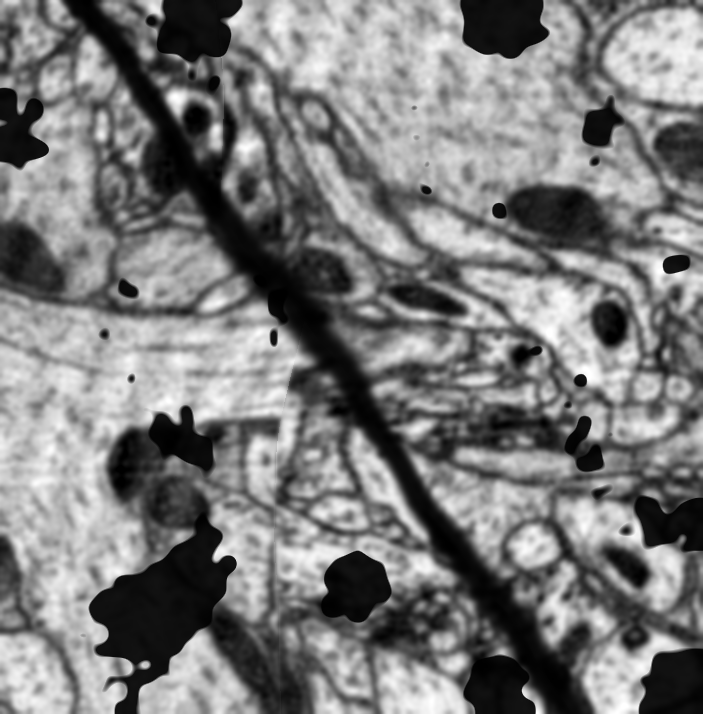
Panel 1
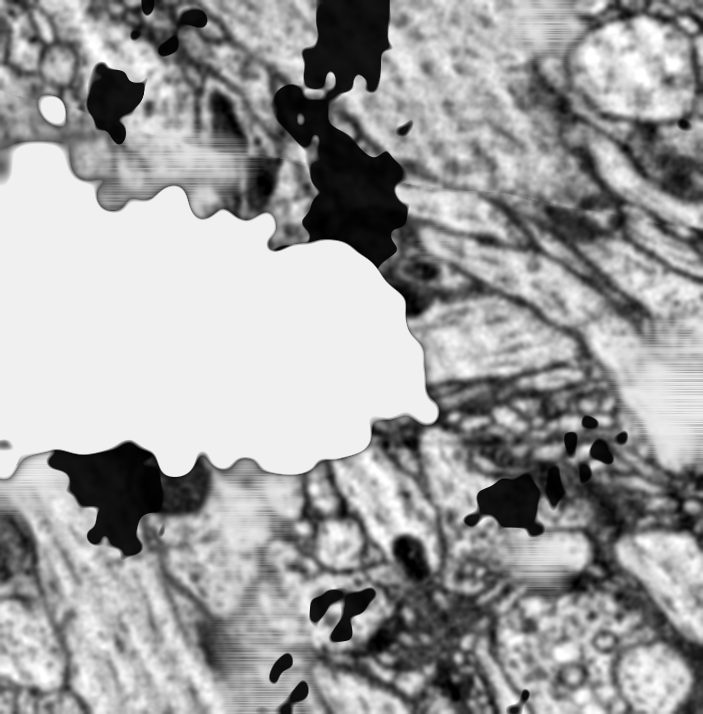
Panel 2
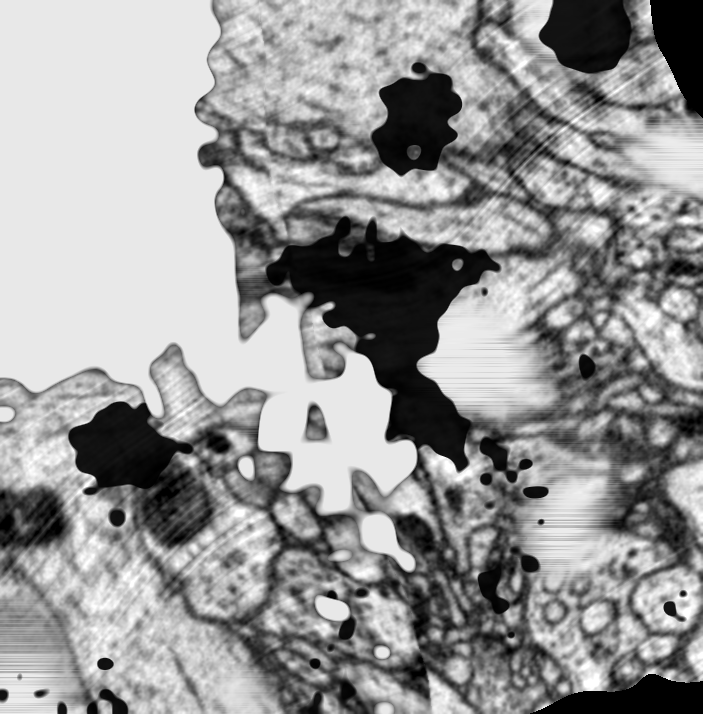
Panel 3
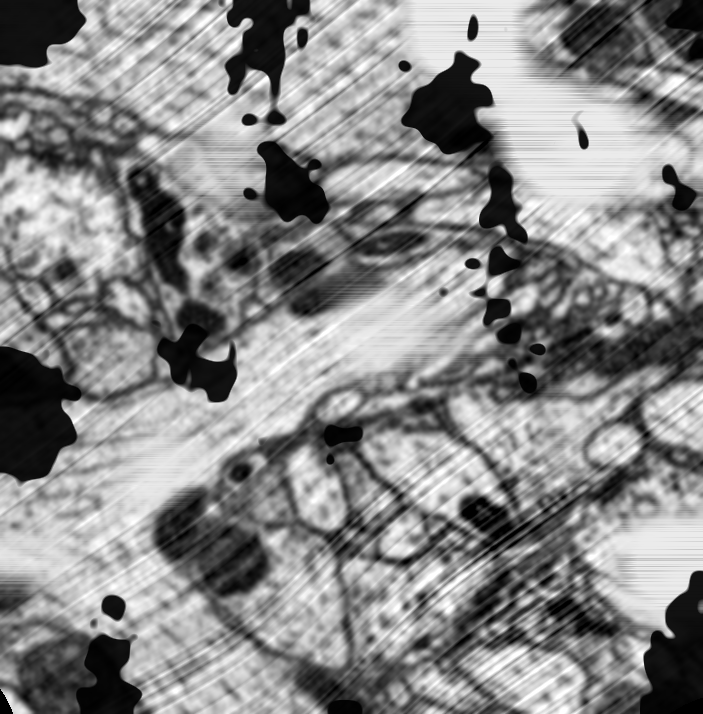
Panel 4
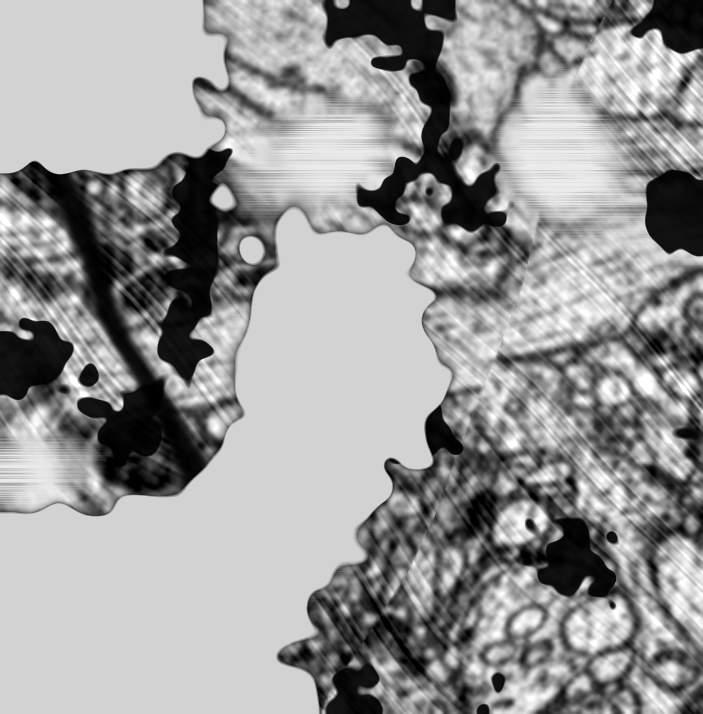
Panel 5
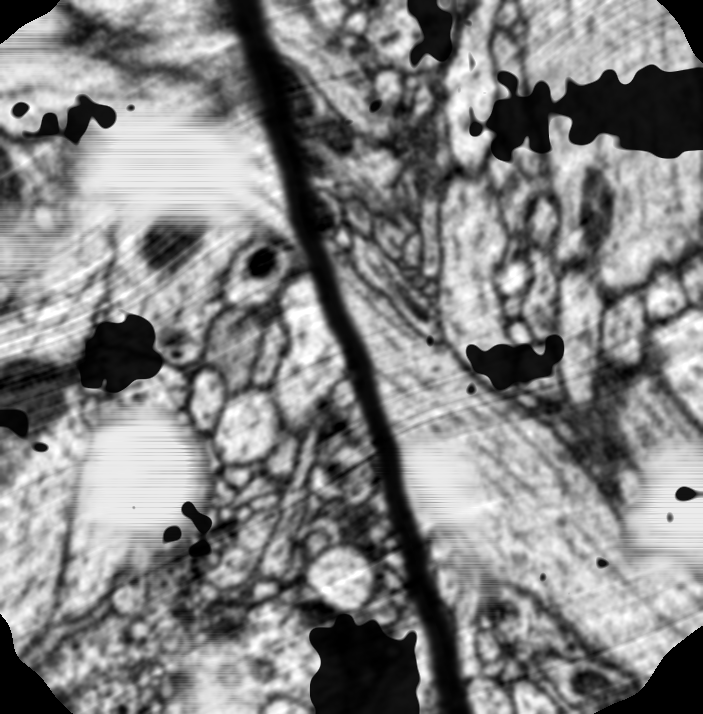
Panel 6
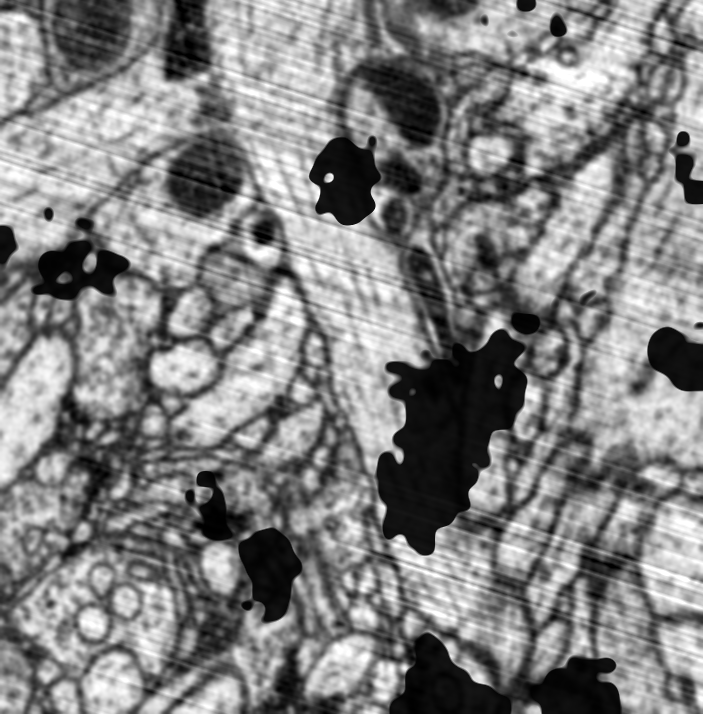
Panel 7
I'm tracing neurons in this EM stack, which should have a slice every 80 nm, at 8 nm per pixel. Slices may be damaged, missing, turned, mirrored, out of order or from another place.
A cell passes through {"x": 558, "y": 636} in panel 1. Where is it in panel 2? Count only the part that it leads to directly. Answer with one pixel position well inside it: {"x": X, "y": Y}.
{"x": 555, "y": 626}

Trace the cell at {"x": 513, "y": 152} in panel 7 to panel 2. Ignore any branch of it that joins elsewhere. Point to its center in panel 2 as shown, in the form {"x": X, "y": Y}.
{"x": 205, "y": 203}

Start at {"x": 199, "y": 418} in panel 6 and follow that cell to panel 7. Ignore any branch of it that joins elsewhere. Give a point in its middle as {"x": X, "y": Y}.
{"x": 192, "y": 312}

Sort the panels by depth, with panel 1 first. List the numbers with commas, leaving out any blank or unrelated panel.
1, 4, 2, 3, 7, 5, 6

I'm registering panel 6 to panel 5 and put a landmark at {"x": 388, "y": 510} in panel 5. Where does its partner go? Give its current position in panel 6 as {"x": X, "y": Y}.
{"x": 301, "y": 469}

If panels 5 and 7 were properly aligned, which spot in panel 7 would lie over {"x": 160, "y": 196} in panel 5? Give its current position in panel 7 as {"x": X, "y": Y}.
{"x": 498, "y": 165}

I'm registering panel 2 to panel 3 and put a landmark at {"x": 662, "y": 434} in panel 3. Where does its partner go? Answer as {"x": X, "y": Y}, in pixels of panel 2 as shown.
{"x": 634, "y": 506}

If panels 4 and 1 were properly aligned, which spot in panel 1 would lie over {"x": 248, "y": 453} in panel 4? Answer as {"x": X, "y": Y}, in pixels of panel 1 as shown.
{"x": 231, "y": 424}

